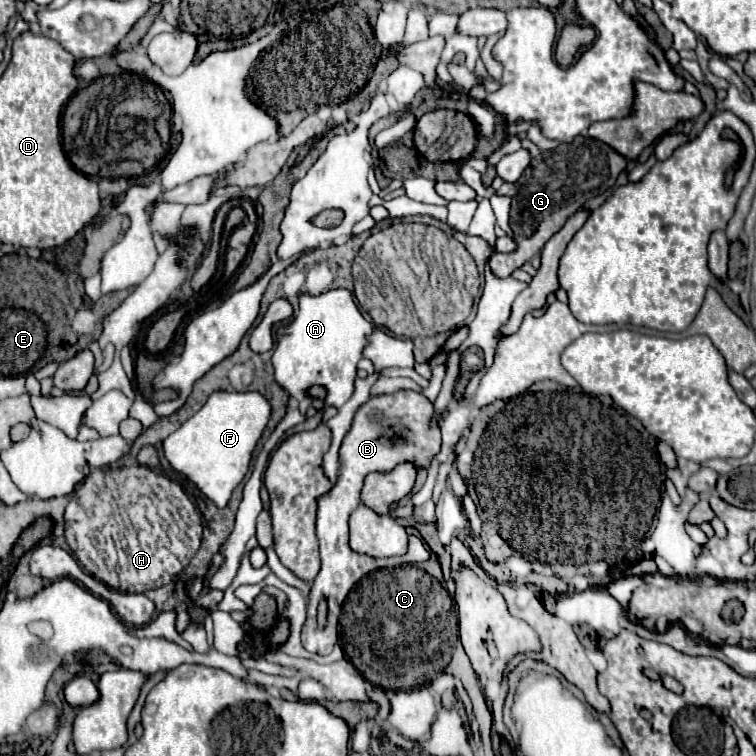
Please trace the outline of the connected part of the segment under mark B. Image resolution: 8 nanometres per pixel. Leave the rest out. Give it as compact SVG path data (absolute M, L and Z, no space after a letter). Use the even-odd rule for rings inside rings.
M399 390L393 394L383 394L371 398L365 406L361 406L353 418L353 424L343 438L339 448L339 476L329 492L319 498L317 508L317 540L321 548L321 570L313 580L309 592L309 612L301 630L301 642L305 650L315 654L329 654L337 642L337 620L342 612L343 604L349 590L369 572L385 568L385 558L363 556L349 546L349 514L359 506L359 494L363 488L365 477L371 472L389 472L397 464L409 462L415 470L429 470L431 460L441 450L441 430L435 422L433 404L421 394L413 390ZM407 398L407 402L401 402ZM389 430L405 430L405 438L391 440L387 436ZM321 596L329 602L329 622L323 630L317 628L317 604Z

